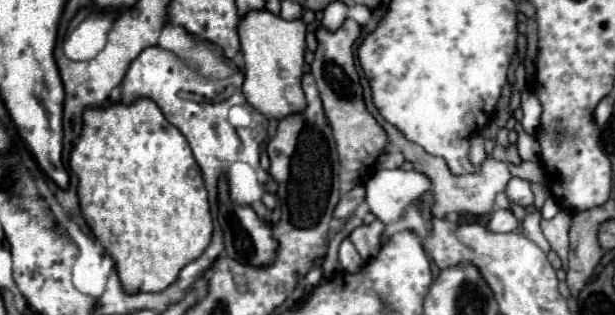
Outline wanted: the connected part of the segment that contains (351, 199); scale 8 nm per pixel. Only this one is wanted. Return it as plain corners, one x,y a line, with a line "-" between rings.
356,185
352,191
344,193
344,195
340,197
336,209
334,209
334,217
336,217
336,219
346,219
346,217
350,217
350,215
356,211
356,207
364,201
364,195
366,195
364,185

